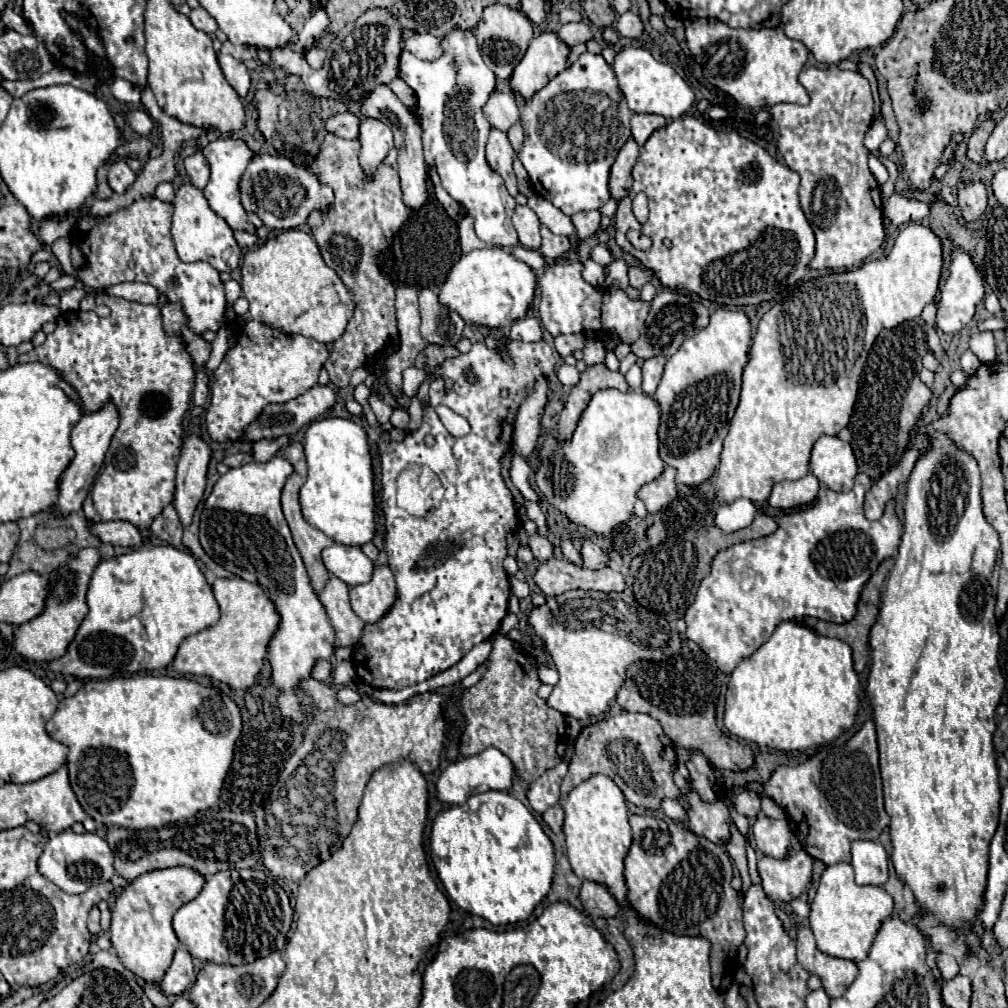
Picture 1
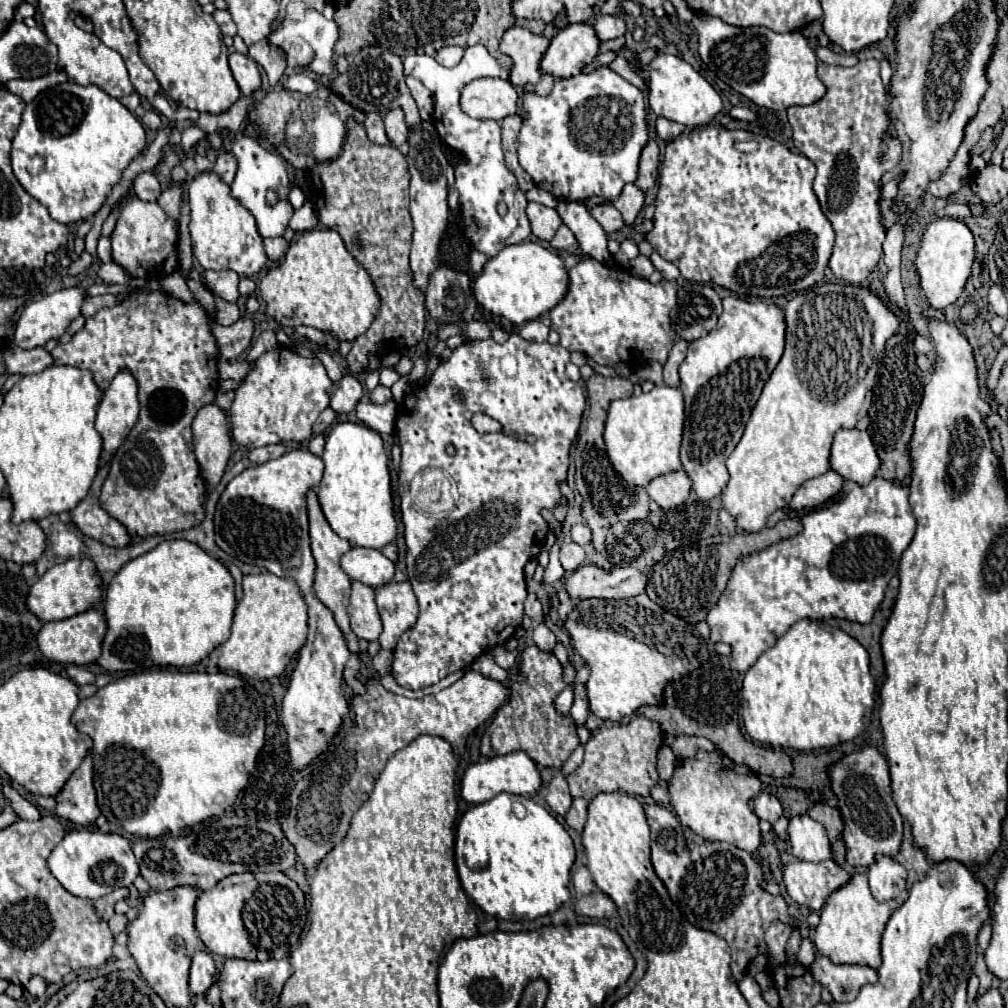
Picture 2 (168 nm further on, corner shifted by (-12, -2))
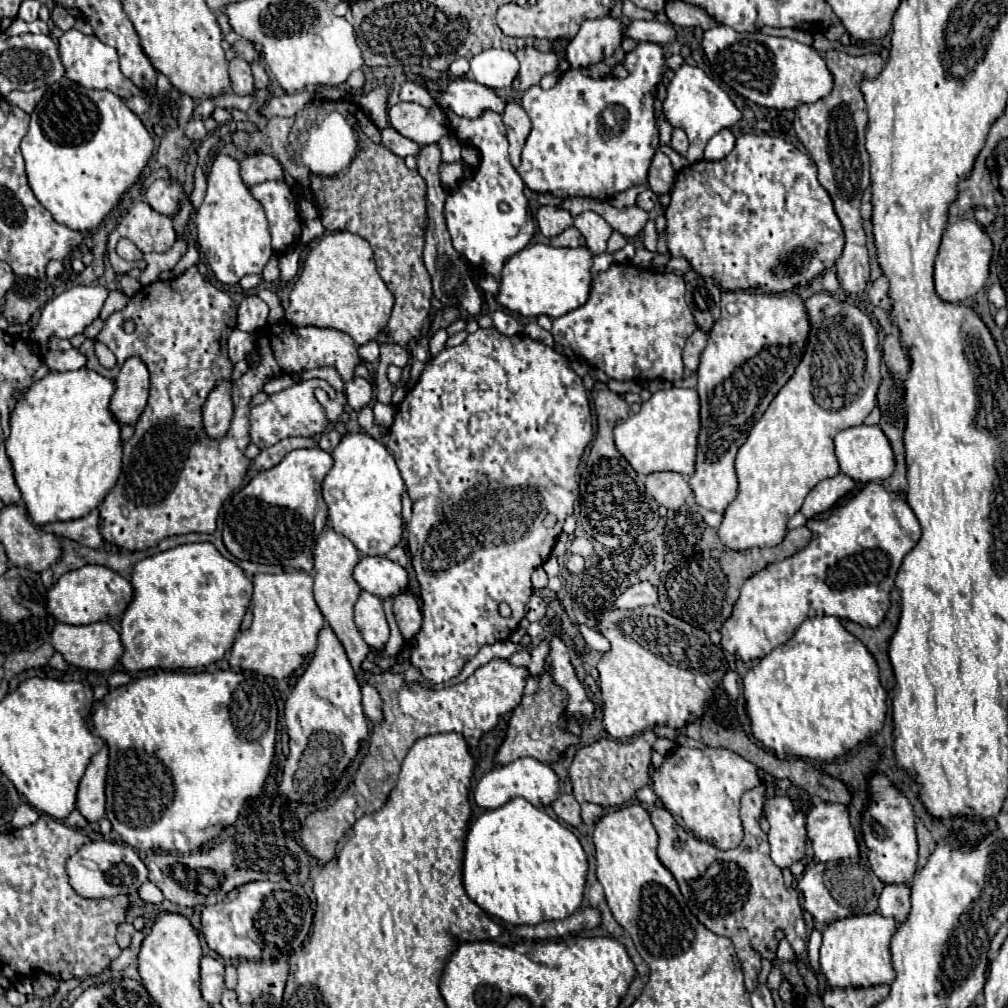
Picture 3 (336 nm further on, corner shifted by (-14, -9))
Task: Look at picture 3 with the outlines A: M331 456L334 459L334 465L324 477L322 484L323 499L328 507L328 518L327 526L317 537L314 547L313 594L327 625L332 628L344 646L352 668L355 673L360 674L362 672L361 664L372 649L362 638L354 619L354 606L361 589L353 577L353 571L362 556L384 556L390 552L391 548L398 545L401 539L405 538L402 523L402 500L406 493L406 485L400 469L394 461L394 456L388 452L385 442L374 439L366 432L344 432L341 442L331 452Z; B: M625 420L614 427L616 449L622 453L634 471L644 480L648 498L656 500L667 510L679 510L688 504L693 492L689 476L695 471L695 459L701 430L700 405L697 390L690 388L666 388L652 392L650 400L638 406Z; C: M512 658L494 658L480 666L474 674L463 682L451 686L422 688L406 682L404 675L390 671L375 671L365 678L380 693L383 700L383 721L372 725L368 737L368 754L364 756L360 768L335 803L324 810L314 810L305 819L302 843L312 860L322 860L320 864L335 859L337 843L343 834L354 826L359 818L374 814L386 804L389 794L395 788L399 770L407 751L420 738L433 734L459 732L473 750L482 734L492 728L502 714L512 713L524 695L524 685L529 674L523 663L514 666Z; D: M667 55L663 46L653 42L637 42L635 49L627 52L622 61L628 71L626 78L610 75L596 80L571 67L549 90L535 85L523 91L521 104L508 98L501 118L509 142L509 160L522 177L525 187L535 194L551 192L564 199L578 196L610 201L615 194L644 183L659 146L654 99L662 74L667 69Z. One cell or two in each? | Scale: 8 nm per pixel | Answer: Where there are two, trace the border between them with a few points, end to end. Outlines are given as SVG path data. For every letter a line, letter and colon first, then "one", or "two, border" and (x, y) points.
A: two, border (326, 526), (347, 537), (361, 556)
B: two, border (687, 478), (677, 471), (663, 470), (651, 472), (643, 479)
C: one
D: two, border (521, 104), (529, 118), (530, 128), (520, 152), (520, 163), (517, 169)

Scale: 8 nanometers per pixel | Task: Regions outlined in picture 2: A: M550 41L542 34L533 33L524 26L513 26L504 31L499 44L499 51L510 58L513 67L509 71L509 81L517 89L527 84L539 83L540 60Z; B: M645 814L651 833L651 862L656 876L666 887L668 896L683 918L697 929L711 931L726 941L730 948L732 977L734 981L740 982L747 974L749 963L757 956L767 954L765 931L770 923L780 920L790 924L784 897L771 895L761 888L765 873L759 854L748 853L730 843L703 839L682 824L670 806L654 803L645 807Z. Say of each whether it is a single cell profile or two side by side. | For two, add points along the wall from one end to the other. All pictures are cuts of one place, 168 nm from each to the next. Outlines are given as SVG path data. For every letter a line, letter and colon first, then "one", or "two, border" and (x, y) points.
A: one
B: one

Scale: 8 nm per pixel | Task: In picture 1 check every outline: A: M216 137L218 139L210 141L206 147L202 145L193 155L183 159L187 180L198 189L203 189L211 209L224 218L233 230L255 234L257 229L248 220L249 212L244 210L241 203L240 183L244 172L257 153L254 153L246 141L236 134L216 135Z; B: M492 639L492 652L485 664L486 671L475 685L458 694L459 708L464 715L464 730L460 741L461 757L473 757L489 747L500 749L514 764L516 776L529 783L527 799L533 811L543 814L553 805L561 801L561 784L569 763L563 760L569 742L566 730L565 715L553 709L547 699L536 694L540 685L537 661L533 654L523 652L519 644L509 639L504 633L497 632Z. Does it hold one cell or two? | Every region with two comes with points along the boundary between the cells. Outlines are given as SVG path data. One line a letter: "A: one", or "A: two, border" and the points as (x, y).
A: two, border (200, 148), (210, 169), (209, 178), (203, 190)
B: two, border (562, 759), (558, 764), (548, 768), (529, 783)

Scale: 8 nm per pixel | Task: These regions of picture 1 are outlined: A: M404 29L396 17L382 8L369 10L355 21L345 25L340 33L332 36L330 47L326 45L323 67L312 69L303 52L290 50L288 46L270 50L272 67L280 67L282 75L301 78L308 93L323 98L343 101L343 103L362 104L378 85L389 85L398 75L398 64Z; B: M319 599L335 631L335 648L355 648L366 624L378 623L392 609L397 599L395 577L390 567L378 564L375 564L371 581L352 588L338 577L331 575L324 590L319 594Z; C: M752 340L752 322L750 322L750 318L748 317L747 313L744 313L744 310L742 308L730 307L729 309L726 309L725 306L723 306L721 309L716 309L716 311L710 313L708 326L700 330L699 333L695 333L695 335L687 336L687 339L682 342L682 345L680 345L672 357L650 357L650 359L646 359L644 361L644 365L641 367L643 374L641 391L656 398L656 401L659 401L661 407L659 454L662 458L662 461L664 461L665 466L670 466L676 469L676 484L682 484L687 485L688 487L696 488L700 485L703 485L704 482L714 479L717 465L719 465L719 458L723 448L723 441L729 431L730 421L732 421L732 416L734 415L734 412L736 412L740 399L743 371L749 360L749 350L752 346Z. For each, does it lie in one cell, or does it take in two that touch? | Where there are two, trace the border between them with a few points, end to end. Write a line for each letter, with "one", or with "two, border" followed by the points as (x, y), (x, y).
A: one
B: two, border (351, 588), (348, 593), (351, 609), (366, 623)
C: two, border (667, 358), (661, 377), (653, 395)

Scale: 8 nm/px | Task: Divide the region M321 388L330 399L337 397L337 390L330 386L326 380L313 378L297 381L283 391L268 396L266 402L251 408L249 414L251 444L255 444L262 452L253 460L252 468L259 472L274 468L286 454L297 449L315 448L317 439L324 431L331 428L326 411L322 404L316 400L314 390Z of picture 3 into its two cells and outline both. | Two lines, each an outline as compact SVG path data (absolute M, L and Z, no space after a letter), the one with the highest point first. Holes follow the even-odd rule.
M313 378L305 381L297 381L283 391L268 396L266 402L251 408L249 414L251 444L264 449L273 446L291 437L306 437L319 439L324 431L331 428L326 411L322 404L316 400L314 390L321 388L330 399L337 397L337 390L330 386L326 380Z
M285 438L273 446L262 449L262 452L254 458L252 468L254 468L256 472L274 468L274 466L282 462L286 454L292 452L292 450L315 448L316 445L318 445L318 441L315 438Z

